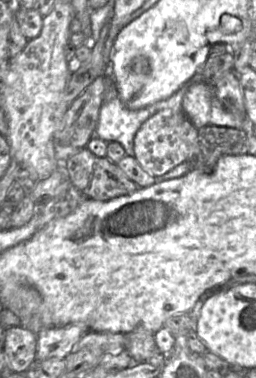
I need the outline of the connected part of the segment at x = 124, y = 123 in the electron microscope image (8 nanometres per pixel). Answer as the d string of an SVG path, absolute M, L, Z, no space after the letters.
M202 68L198 69L196 74L172 96L143 109L129 110L118 96L109 102L104 102L100 109L94 137L98 137L107 143L120 143L126 154L134 157L134 137L141 125L161 110L182 110L182 100L189 87L195 83L204 82L201 70Z

